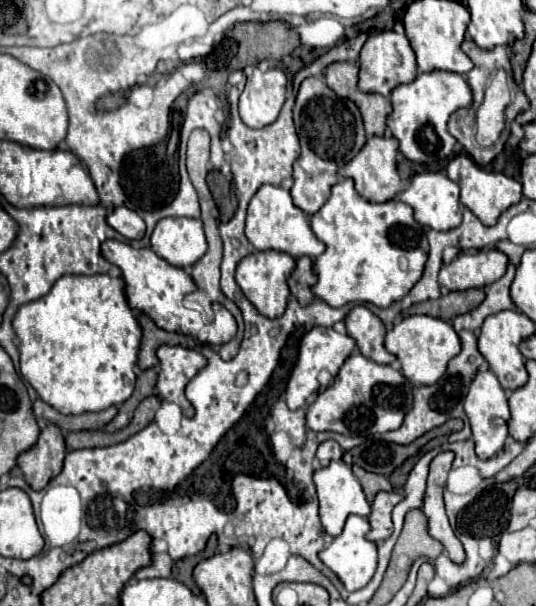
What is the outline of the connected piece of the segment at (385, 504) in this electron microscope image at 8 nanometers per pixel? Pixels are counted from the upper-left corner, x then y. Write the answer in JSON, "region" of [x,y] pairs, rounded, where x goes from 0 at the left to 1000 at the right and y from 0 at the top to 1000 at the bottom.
{"region":[[[707,812],[692,832],[692,848],[685,851],[692,875],[685,878],[685,891],[707,894],[729,884],[733,861],[729,861],[729,842],[752,818],[741,812]]]}

